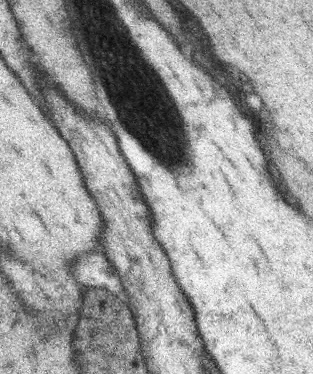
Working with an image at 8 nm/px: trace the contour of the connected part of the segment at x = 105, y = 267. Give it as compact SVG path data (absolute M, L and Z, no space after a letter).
M93 250L93 254L81 256L73 268L73 274L77 283L83 284L85 288L101 288L115 296L125 295L115 267L111 266L103 252Z

